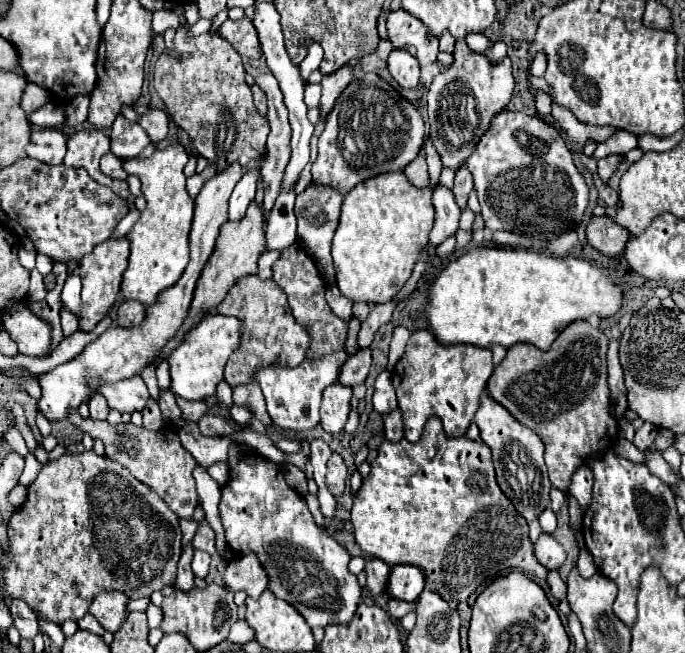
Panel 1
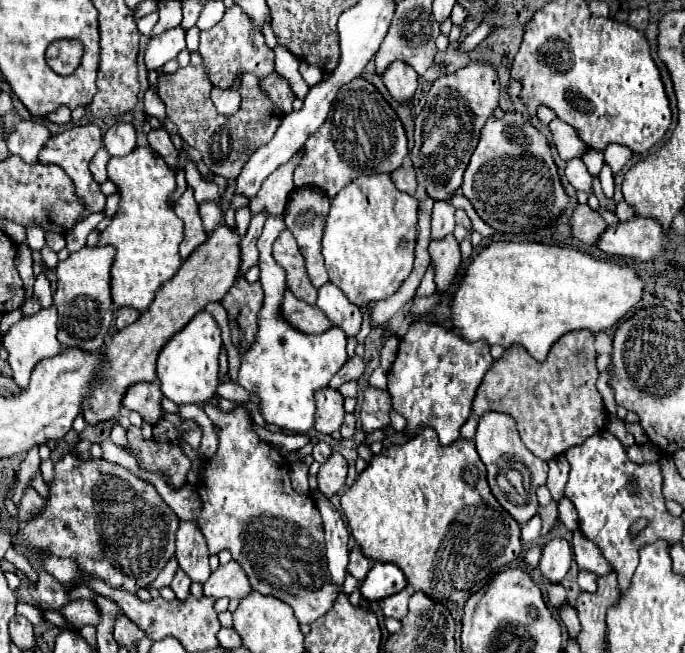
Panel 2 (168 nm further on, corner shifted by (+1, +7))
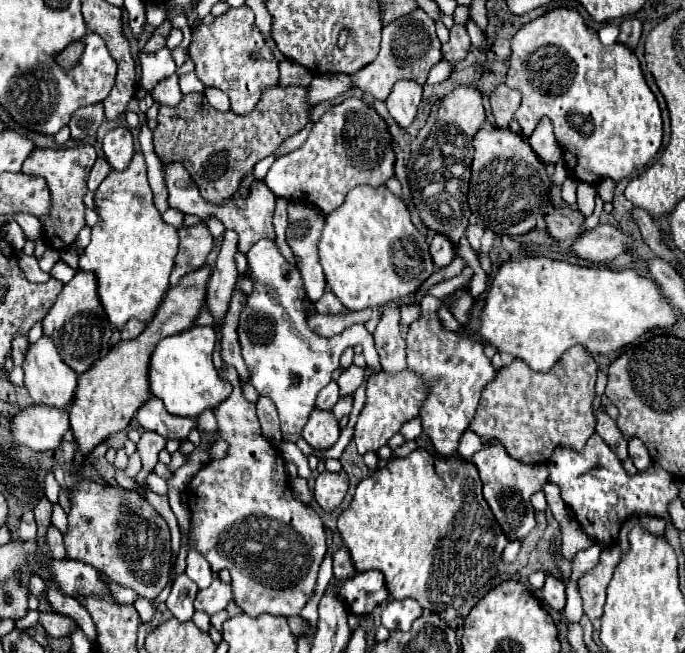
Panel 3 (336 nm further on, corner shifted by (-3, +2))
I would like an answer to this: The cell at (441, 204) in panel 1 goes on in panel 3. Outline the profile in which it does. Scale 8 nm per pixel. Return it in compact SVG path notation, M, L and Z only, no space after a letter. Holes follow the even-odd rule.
M434 233L430 237L430 253L436 267L446 267L454 259L454 249L448 237L440 237L440 233Z

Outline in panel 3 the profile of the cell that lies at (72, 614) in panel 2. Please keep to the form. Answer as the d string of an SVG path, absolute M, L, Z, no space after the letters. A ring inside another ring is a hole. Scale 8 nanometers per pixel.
M40 613L40 625L52 635L52 637L68 637L72 631L76 631L76 621L72 617L62 617L62 613Z

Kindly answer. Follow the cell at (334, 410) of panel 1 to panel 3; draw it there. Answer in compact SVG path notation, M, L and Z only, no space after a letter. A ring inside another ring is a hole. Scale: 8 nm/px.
M314 409L312 417L308 419L302 437L310 443L314 449L328 449L332 447L340 437L340 425L332 411Z

